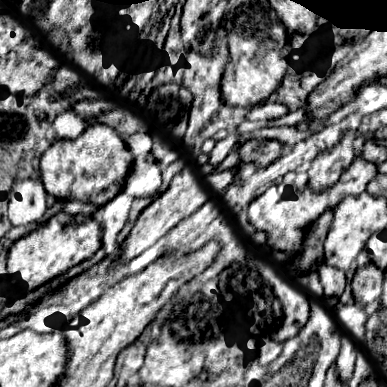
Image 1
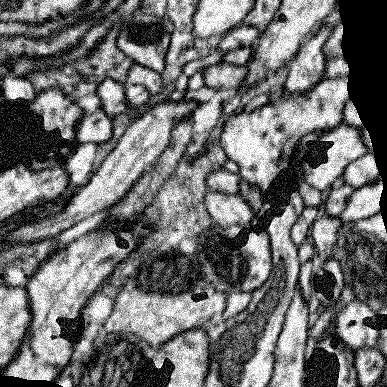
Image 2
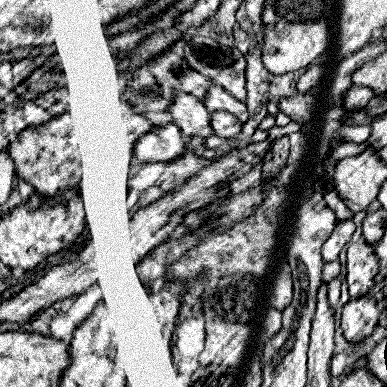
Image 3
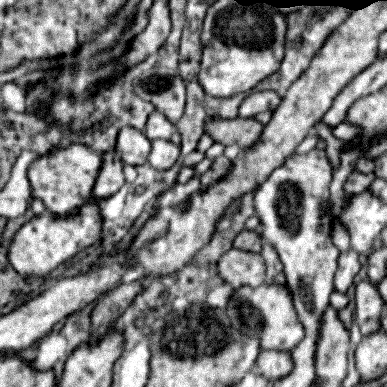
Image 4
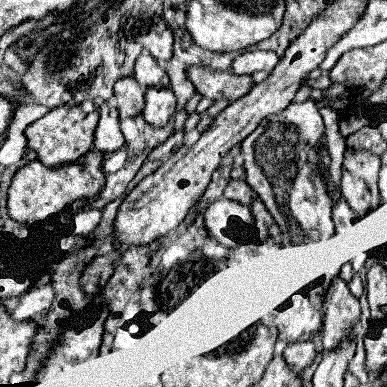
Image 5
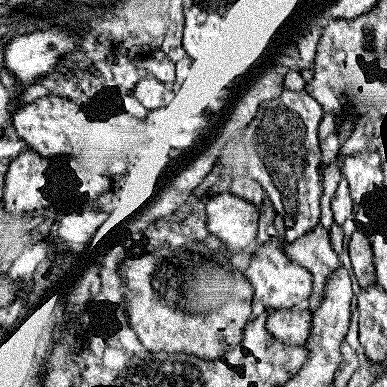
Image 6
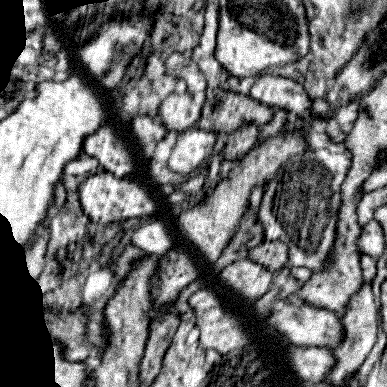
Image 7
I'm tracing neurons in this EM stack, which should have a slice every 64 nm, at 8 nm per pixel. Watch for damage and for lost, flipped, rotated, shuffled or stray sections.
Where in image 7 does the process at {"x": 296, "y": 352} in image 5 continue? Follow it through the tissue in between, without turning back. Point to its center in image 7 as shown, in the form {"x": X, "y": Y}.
{"x": 311, "y": 362}

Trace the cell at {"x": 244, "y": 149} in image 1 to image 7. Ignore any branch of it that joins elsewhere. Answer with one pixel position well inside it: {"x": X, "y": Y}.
{"x": 222, "y": 110}

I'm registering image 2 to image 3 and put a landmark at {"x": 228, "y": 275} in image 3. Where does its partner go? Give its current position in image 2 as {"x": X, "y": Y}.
{"x": 161, "y": 246}

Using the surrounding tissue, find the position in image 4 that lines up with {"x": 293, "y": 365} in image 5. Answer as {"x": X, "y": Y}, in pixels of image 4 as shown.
{"x": 278, "y": 376}

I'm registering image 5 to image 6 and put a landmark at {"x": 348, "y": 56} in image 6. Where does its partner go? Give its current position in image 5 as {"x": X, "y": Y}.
{"x": 362, "y": 73}

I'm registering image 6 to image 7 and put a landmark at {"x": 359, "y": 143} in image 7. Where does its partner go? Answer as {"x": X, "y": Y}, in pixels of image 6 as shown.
{"x": 323, "y": 85}

